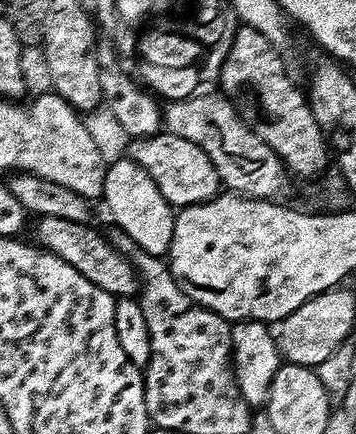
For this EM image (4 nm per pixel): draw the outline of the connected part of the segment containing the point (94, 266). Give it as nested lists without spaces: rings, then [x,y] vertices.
[[[44,217],[37,222],[37,244],[60,259],[72,263],[88,283],[96,283],[104,291],[108,291],[115,299],[119,297],[134,297],[139,292],[140,282],[134,271],[134,264],[122,253],[119,253],[105,236],[101,237],[89,224],[77,225],[68,219]]]

